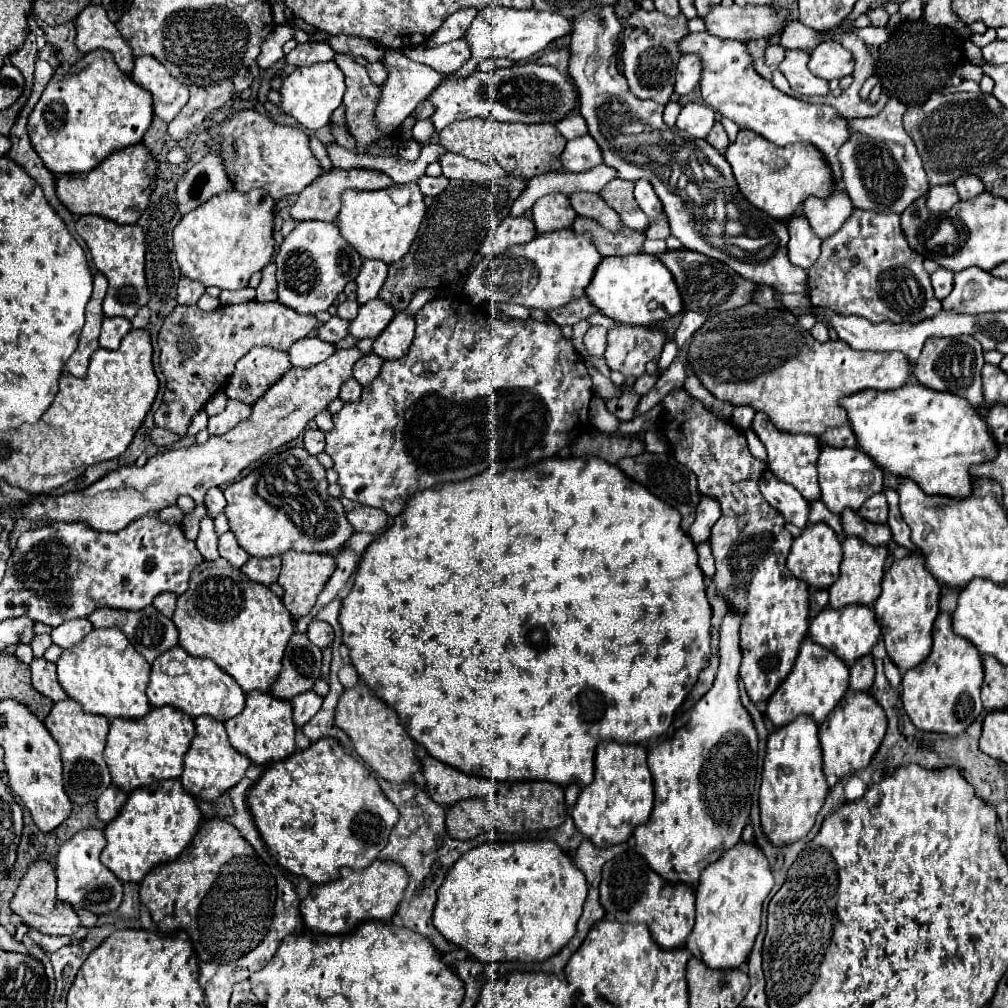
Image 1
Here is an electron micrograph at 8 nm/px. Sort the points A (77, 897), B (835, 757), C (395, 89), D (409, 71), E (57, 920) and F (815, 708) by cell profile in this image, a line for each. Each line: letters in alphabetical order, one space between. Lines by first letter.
A
B
C D
E
F

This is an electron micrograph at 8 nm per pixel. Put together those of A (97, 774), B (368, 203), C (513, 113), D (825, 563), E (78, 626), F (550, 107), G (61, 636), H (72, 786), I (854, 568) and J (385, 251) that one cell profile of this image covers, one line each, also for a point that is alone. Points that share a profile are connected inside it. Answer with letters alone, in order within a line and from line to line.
A H
B J
C F
D
E G
I

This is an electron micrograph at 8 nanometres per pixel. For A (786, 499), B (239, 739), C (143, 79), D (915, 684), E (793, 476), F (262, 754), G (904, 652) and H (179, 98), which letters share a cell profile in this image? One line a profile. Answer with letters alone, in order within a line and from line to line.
A
B F
C H
D
E
G

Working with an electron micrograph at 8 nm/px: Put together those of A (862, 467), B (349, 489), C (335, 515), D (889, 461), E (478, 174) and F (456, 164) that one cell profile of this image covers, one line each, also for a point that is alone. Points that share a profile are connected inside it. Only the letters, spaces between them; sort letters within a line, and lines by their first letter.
A
B
C
D
E F

